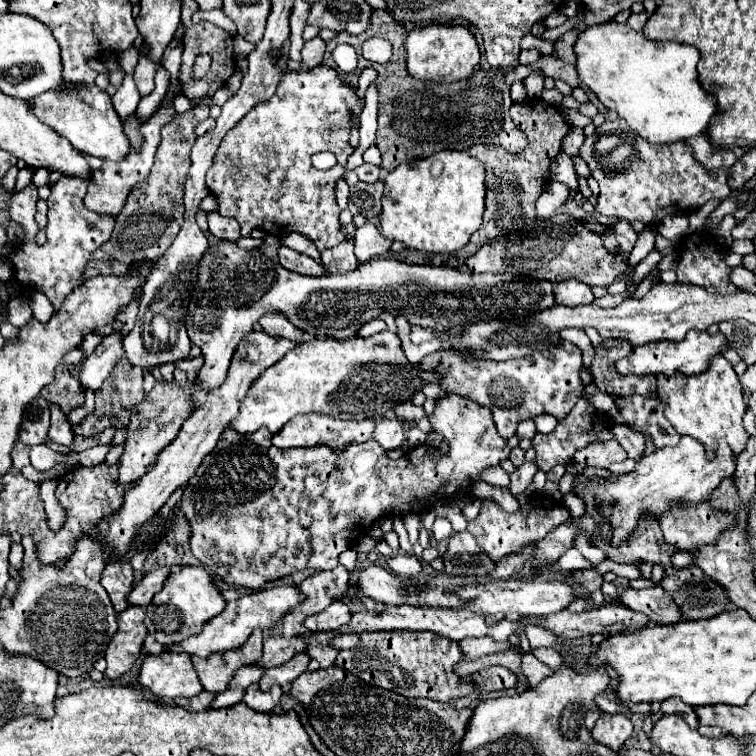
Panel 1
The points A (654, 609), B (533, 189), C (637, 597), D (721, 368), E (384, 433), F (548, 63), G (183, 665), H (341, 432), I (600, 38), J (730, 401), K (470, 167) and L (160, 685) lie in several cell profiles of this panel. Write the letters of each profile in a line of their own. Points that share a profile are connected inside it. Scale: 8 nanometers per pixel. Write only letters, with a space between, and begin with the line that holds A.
A C
B
D J
E
F
G L
H
I
K

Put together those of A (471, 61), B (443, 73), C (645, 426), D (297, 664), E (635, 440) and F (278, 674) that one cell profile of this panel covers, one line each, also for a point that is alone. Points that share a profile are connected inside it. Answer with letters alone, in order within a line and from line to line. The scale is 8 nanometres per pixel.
A B
C
D F
E

